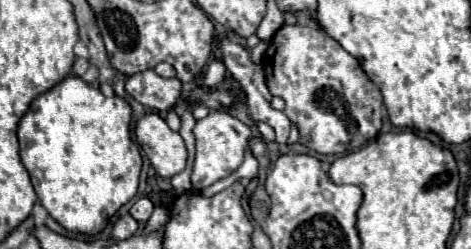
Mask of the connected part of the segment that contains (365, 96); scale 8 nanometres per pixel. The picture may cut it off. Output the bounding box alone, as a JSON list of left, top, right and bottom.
[263,25,383,155]

